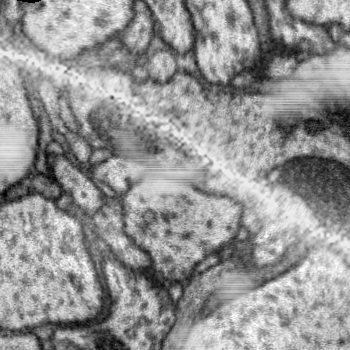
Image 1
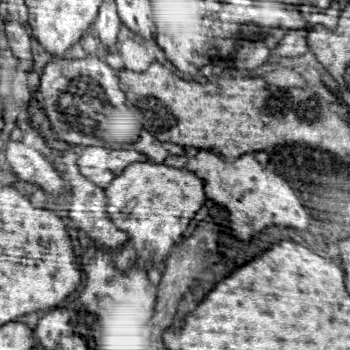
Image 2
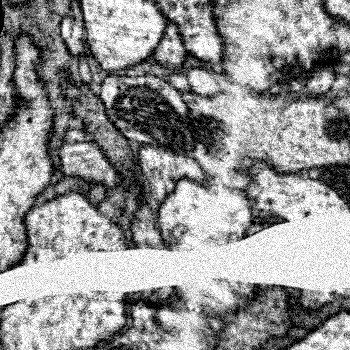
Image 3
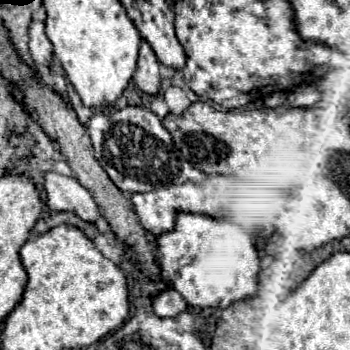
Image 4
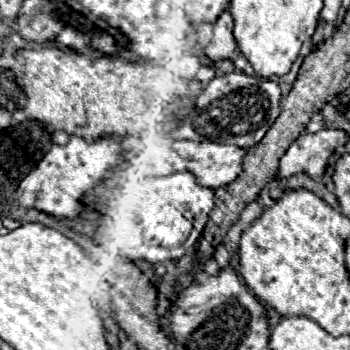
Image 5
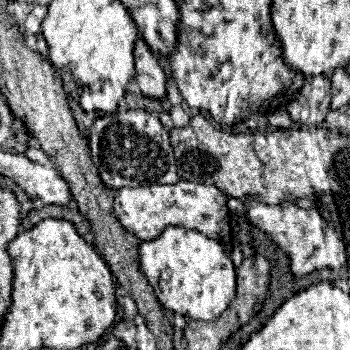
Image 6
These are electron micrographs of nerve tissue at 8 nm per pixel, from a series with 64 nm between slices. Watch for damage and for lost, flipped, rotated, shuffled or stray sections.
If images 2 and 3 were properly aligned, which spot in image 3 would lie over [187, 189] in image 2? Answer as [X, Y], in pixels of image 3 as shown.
[233, 201]

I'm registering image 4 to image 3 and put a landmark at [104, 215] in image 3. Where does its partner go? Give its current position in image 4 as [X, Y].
[93, 247]

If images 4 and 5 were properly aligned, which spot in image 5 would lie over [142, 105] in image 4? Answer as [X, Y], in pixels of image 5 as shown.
[229, 67]

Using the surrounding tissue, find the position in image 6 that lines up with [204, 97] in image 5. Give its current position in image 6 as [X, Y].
[162, 138]

